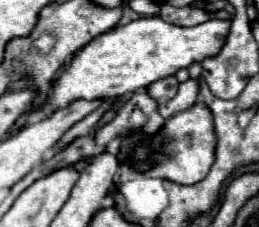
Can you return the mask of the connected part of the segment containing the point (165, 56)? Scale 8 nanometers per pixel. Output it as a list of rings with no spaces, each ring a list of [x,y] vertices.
[[[141,17],[101,33],[63,65],[45,101],[47,111],[63,109],[79,99],[95,101],[125,97],[157,79],[175,75],[179,69],[189,67],[195,61],[217,55],[225,43],[229,25],[231,23],[227,19],[209,19],[195,27],[177,27],[163,21],[161,17]]]

